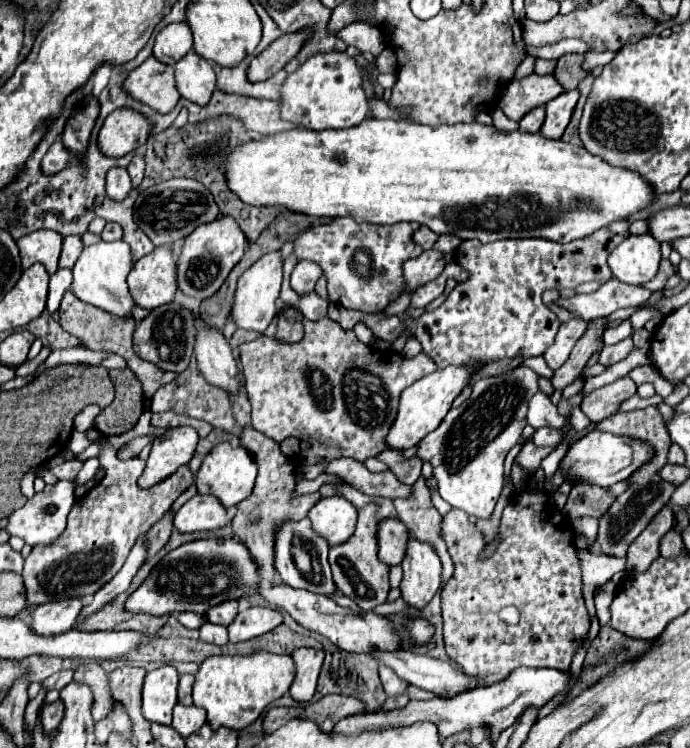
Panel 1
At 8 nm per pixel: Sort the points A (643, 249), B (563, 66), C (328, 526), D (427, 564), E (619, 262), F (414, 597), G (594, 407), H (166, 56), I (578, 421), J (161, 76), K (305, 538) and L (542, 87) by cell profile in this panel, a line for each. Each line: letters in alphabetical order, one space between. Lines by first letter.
A E
B
C
D F
G
H
I
J
K
L

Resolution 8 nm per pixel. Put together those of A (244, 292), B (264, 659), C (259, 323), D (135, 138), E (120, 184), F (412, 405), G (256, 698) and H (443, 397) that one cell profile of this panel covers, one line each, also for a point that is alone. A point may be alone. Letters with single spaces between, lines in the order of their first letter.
A C
B G
D
E
F H

